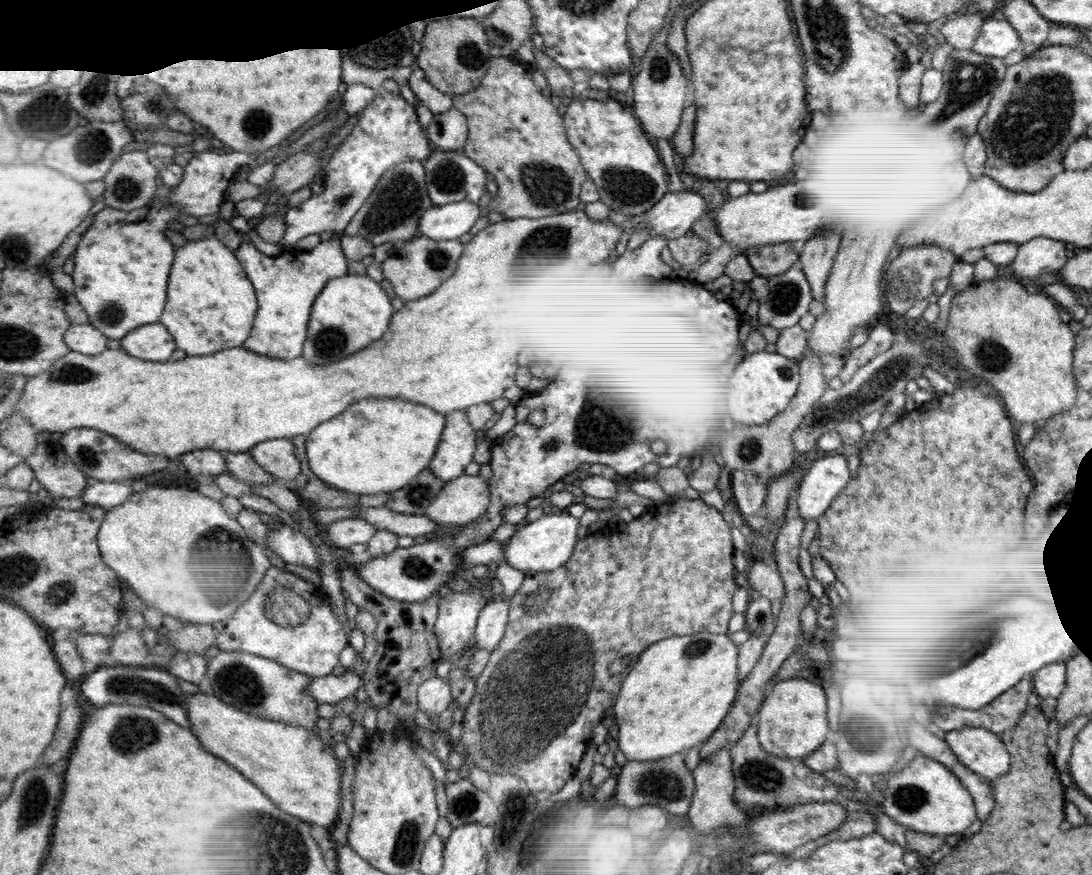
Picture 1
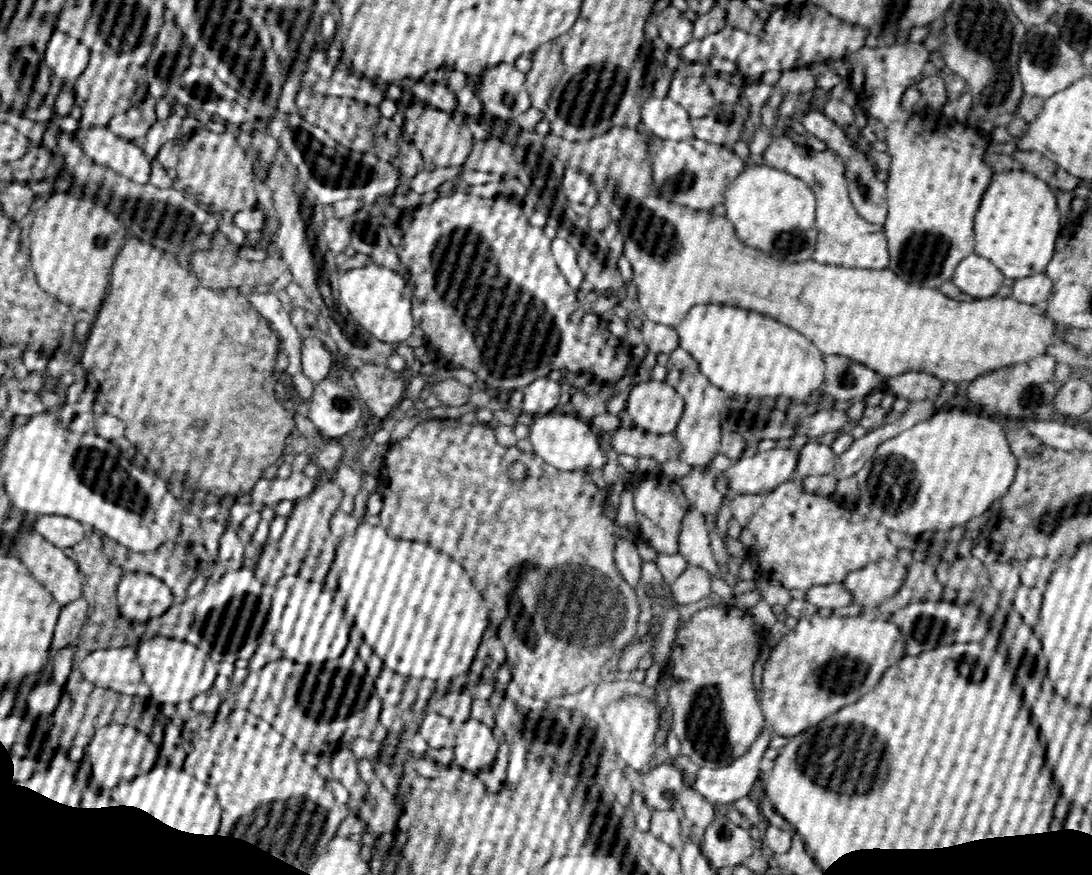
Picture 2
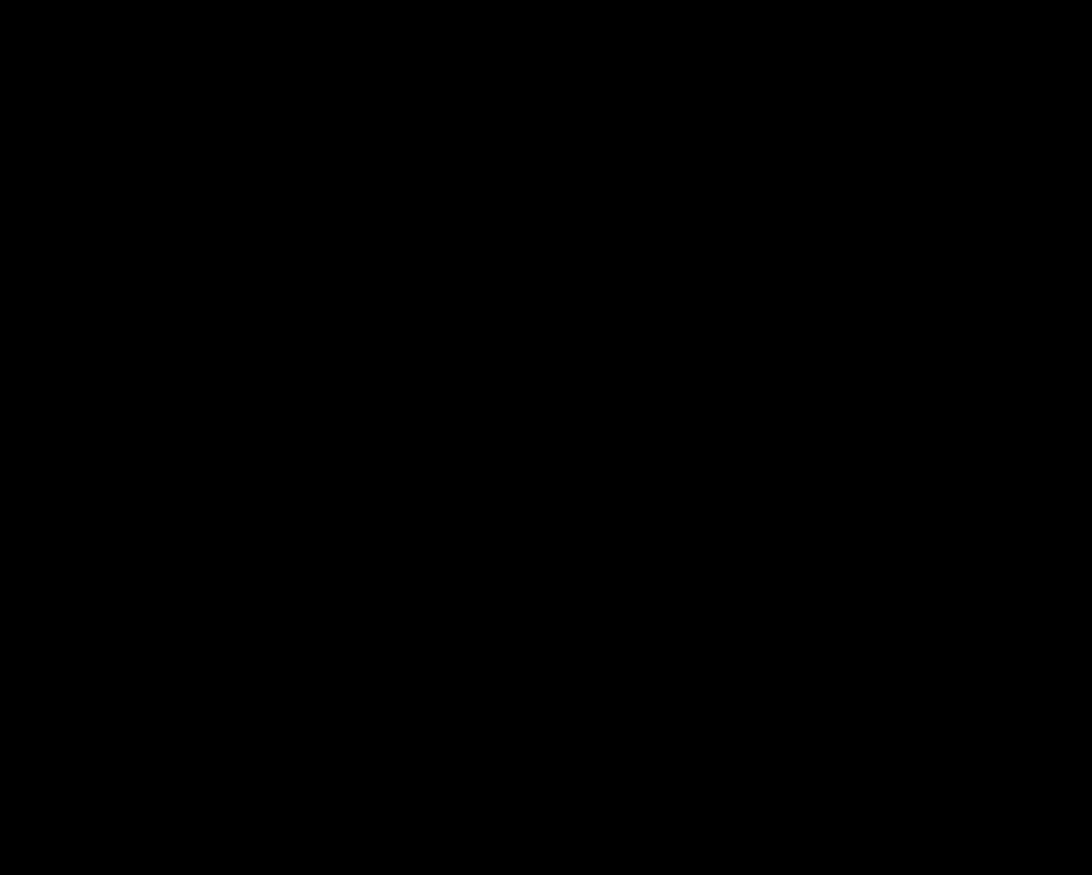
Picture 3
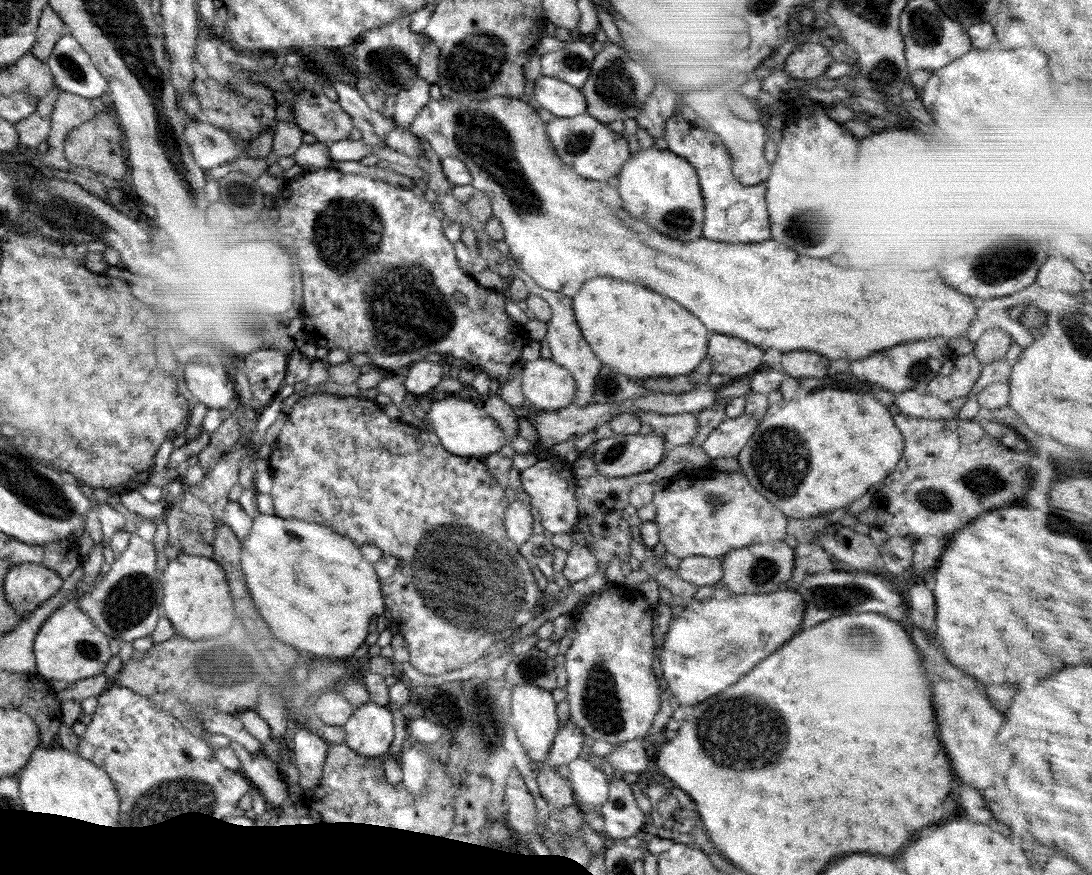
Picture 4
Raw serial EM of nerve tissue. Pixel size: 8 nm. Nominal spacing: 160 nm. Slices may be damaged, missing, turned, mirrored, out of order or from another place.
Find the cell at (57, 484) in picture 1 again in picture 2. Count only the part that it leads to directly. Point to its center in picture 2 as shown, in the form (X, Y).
(1077, 397)

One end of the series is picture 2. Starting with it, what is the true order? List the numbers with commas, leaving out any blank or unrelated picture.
2, 4, 1

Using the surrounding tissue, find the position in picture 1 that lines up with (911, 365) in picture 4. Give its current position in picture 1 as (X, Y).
(97, 448)

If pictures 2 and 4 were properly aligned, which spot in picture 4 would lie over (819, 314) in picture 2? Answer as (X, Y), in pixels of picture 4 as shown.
(703, 285)

